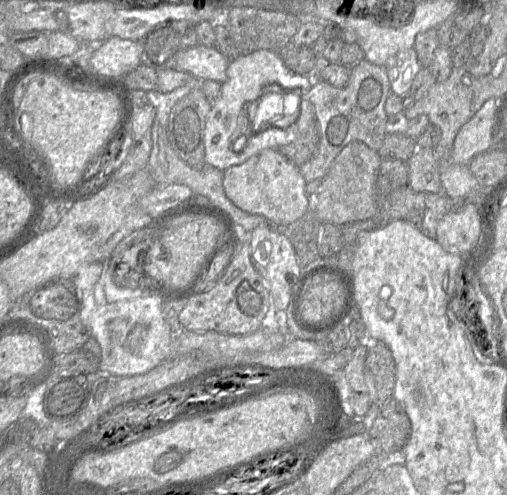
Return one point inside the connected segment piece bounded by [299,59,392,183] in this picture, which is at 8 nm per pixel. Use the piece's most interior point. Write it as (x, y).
(356, 112)

